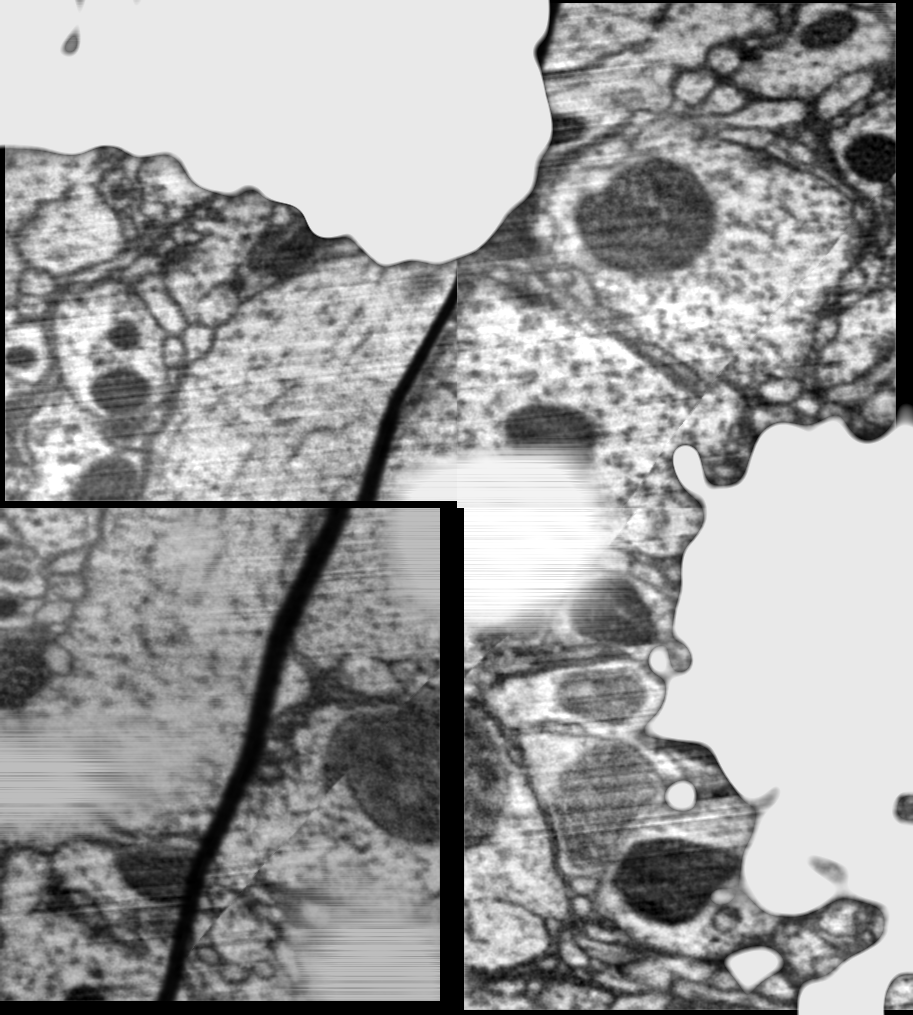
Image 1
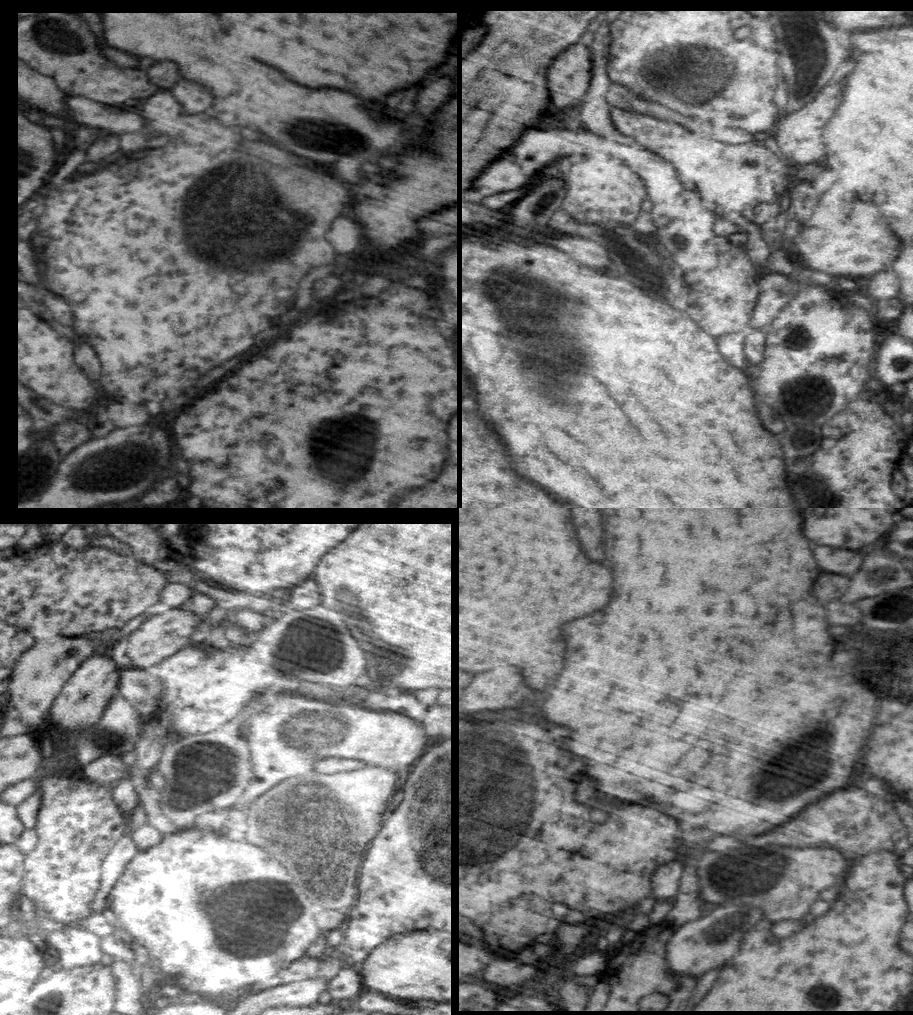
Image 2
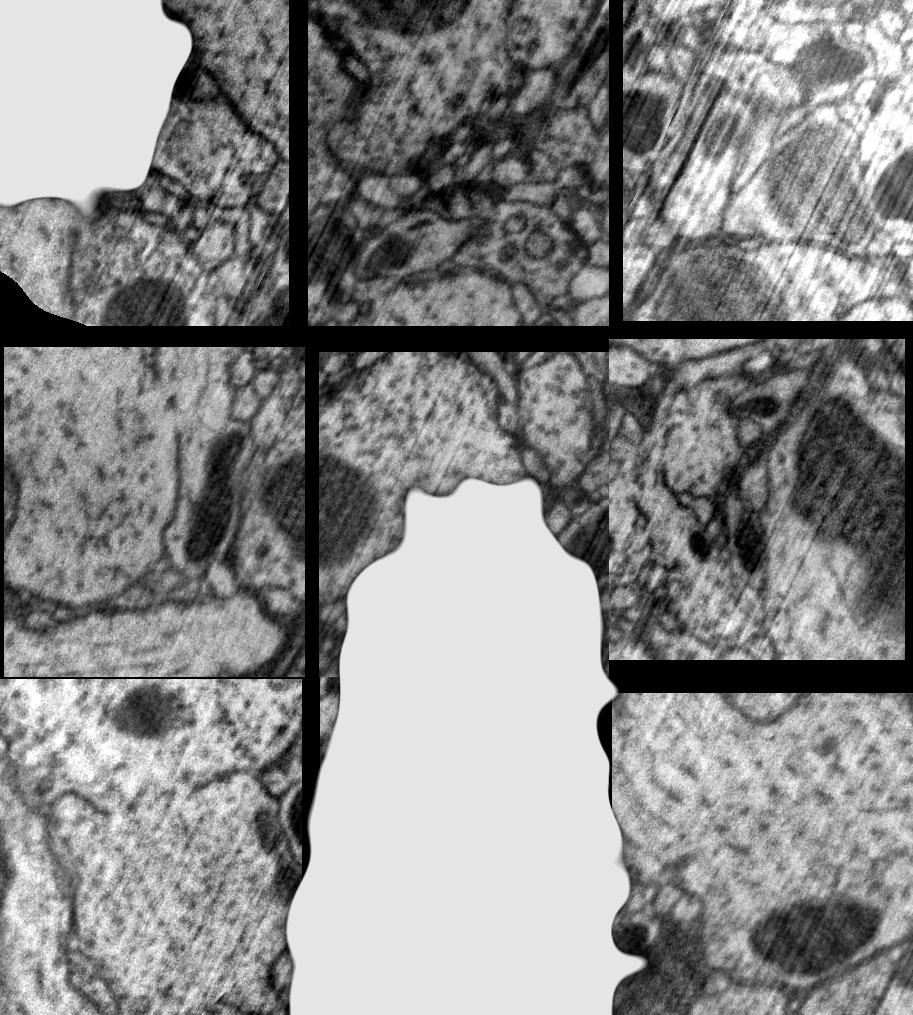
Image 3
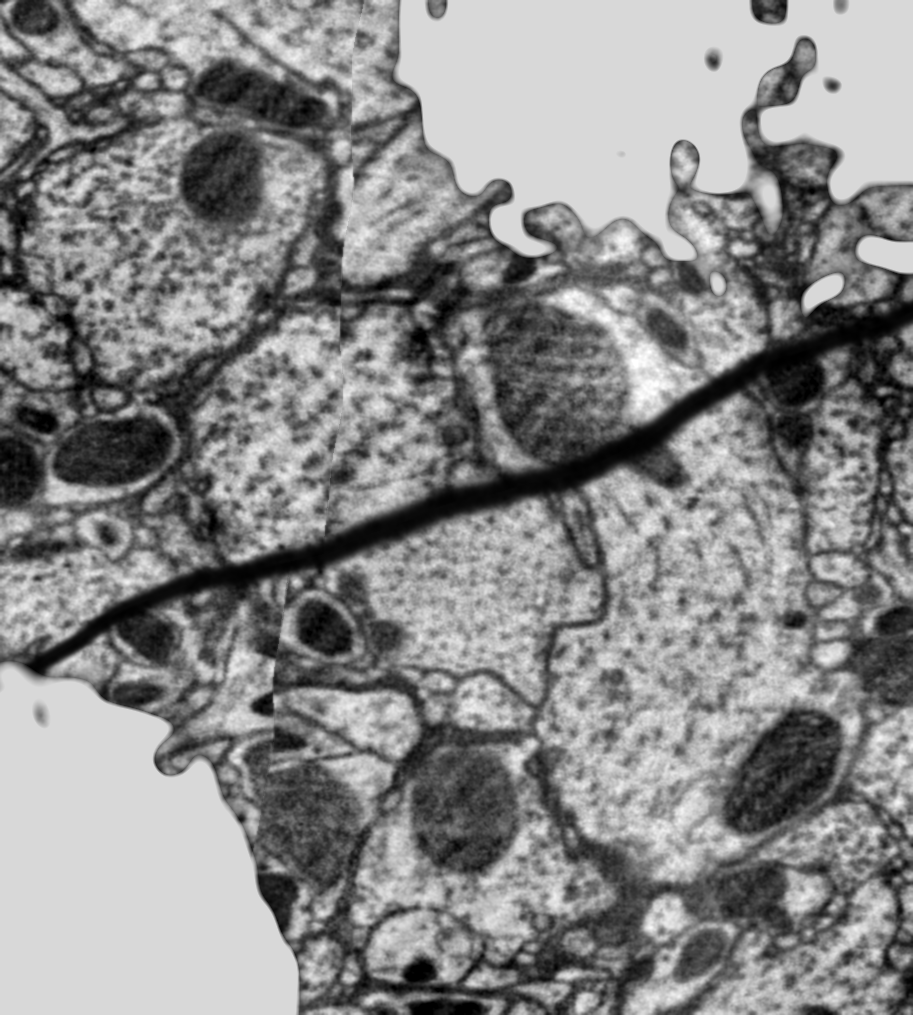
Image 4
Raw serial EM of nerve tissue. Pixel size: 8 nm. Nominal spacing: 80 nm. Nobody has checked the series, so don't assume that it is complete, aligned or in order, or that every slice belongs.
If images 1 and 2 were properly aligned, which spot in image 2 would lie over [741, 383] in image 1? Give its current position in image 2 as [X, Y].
[168, 409]

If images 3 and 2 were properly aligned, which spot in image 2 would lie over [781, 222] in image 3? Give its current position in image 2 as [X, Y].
[360, 824]

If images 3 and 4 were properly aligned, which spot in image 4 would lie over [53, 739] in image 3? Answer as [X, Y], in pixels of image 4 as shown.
[408, 413]

